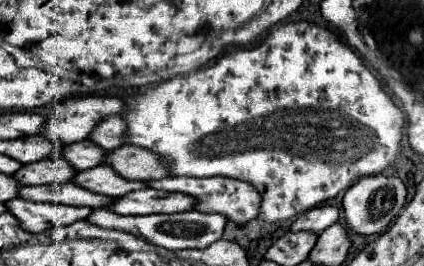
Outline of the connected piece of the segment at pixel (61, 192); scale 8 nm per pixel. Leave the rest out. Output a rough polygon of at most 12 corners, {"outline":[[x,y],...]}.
{"outline":[[77,185],[19,187],[27,201],[85,205],[113,203],[111,197]]}

